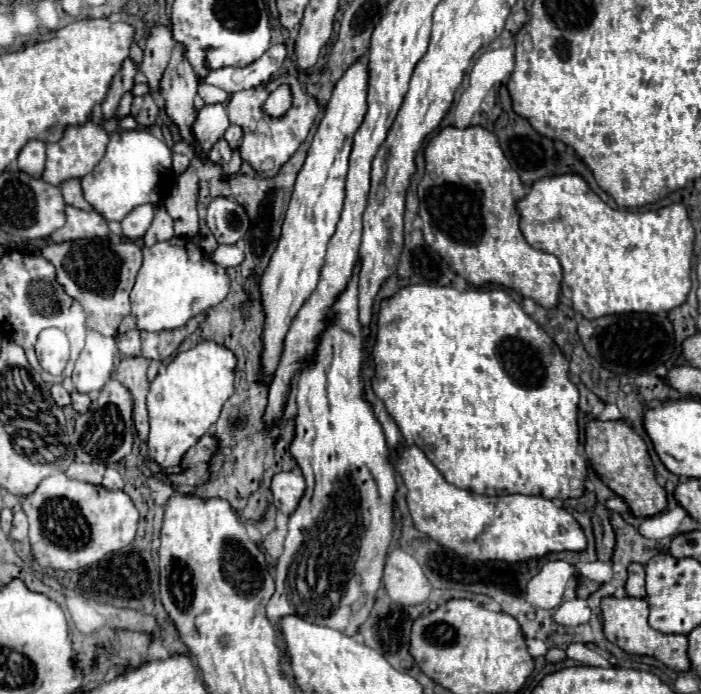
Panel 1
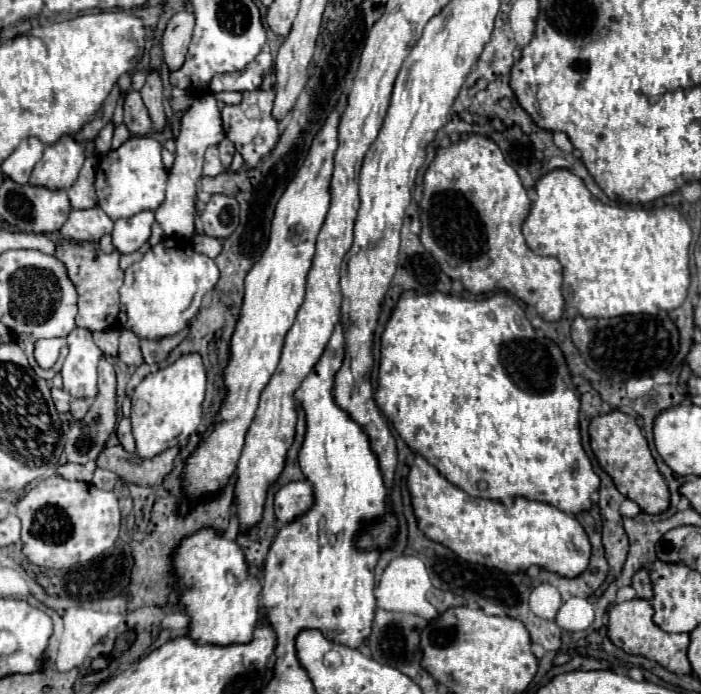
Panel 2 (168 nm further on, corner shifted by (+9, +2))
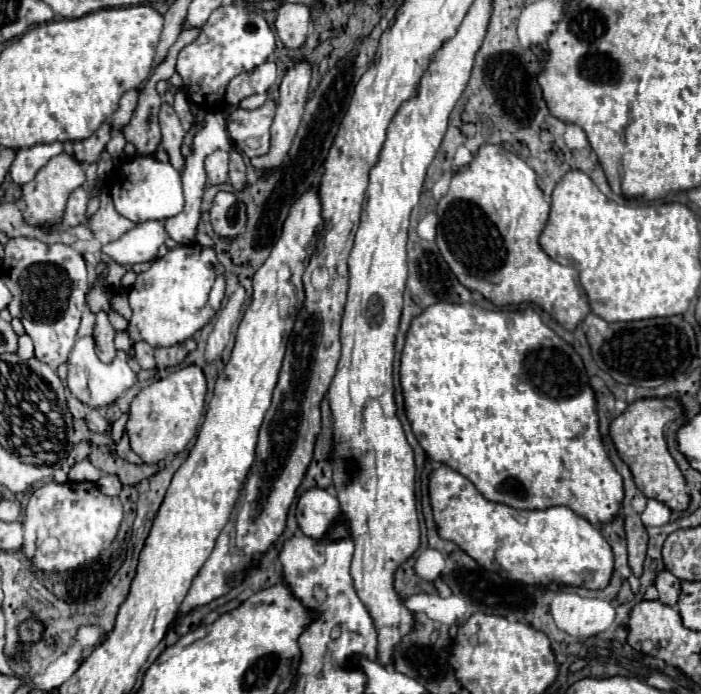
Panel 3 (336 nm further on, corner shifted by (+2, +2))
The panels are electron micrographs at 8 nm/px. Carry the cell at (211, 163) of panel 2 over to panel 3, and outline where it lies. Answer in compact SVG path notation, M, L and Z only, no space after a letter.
M214 151L206 157L206 173L210 185L222 185L228 183L228 153L226 151Z

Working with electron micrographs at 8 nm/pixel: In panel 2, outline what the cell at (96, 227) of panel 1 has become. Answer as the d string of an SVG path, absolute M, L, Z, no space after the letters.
M93 207L85 211L71 211L61 233L73 241L99 241L105 233L113 231L113 221L103 209Z

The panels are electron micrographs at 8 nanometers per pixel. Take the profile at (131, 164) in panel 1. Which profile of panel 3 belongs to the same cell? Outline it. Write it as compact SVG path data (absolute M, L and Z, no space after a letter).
M152 153L150 157L130 157L124 163L116 165L108 177L108 193L114 201L116 211L130 219L132 223L150 221L150 219L168 219L182 211L184 197L182 197L182 181L180 171L174 169L170 163L158 161Z

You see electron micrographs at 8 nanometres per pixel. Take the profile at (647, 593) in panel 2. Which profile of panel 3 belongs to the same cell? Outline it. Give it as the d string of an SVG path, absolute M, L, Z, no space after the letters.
M662 571L662 573L658 573L658 577L654 581L654 587L658 589L660 601L664 605L676 607L676 599L680 595L680 581L678 581L678 577L674 577L670 571Z

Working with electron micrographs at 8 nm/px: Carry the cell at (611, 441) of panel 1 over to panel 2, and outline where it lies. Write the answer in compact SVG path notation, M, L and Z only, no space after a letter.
M611 411L607 415L599 415L589 425L591 435L591 449L597 455L599 465L613 477L617 489L637 501L645 513L663 513L669 507L669 487L663 475L657 469L657 463L649 451L647 439L641 433L641 427L637 425L637 419L623 413L623 411Z

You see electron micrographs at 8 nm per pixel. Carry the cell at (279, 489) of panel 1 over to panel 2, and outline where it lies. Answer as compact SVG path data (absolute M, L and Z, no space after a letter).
M293 481L275 495L275 515L281 525L305 515L313 505L313 485L309 481Z

